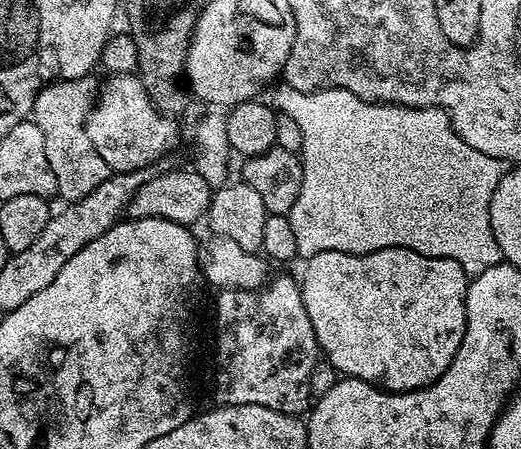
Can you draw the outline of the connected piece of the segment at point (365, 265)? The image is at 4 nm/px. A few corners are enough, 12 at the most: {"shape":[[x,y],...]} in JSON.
{"shape":[[390,247],[310,256],[326,362],[430,387],[467,324],[457,261]]}

